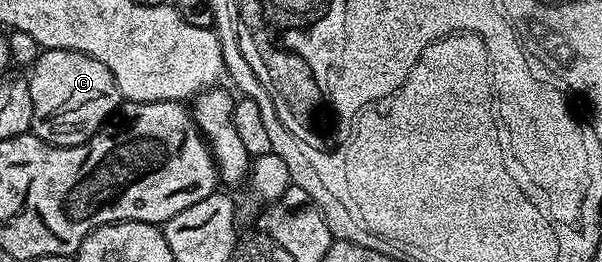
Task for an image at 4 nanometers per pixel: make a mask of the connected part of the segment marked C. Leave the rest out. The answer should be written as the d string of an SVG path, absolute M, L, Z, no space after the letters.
M46 49L27 74L32 104L31 133L51 145L81 145L89 141L119 110L120 88L98 59L78 51Z

